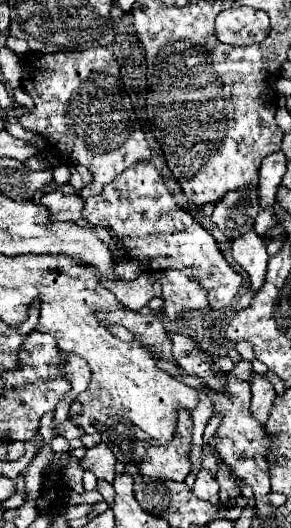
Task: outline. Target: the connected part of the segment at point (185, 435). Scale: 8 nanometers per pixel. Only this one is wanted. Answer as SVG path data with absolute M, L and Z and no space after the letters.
M179 415L177 437L167 447L151 447L149 459L141 465L141 475L153 479L183 481L191 471L189 451L191 451L191 415Z

